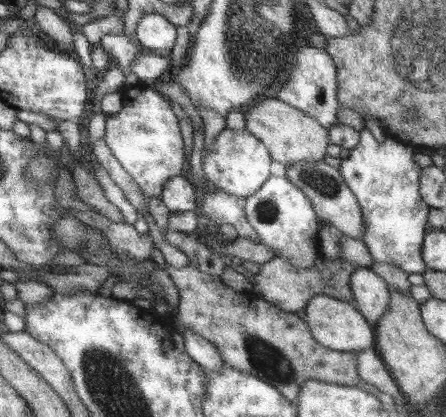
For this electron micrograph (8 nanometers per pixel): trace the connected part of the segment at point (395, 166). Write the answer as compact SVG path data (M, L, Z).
M369 129L360 130L358 143L350 149L348 158L341 159L339 170L362 208L366 227L365 236L361 241L367 245L372 262L392 264L408 273L422 273L427 269L421 256L421 249L430 206L419 194L419 175L422 168L413 161L413 155L418 152L419 147L397 140L388 133L385 137L384 142L378 143Z

